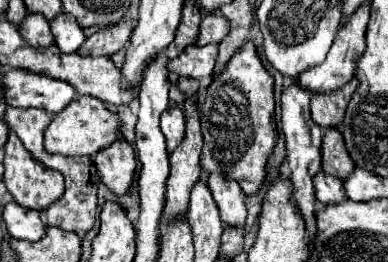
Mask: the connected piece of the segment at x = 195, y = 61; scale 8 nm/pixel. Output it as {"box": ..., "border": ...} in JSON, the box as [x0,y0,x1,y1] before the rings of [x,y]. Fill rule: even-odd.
{"box":[168,45,218,79],"border":[[[190,45],[184,49],[184,53],[172,61],[168,61],[168,71],[178,73],[180,77],[194,77],[194,79],[206,79],[212,77],[214,63],[216,63],[218,45]]]}

